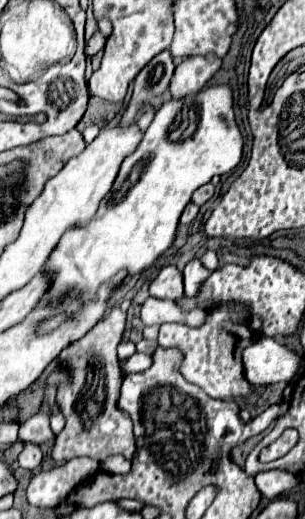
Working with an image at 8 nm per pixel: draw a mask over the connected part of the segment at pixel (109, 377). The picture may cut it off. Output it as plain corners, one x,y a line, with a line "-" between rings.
113,308
103,320
99,320
89,334
71,342
67,350
59,354
71,368
73,382
57,388
57,406
65,416
65,428
55,436
53,460
65,462
77,456
89,456
103,462
109,456
121,454
133,460
137,442
131,428
131,418
117,406
121,388
121,370
117,364
117,344
123,338
125,312

